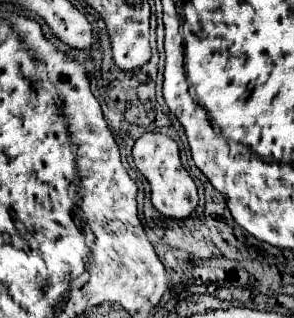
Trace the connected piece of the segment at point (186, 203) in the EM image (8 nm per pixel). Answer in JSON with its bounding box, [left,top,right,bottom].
[133,132,199,220]

